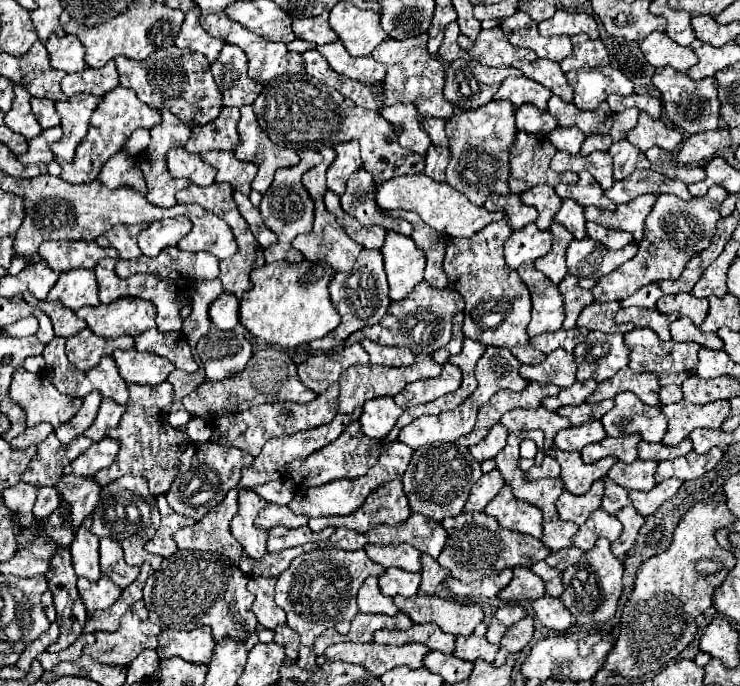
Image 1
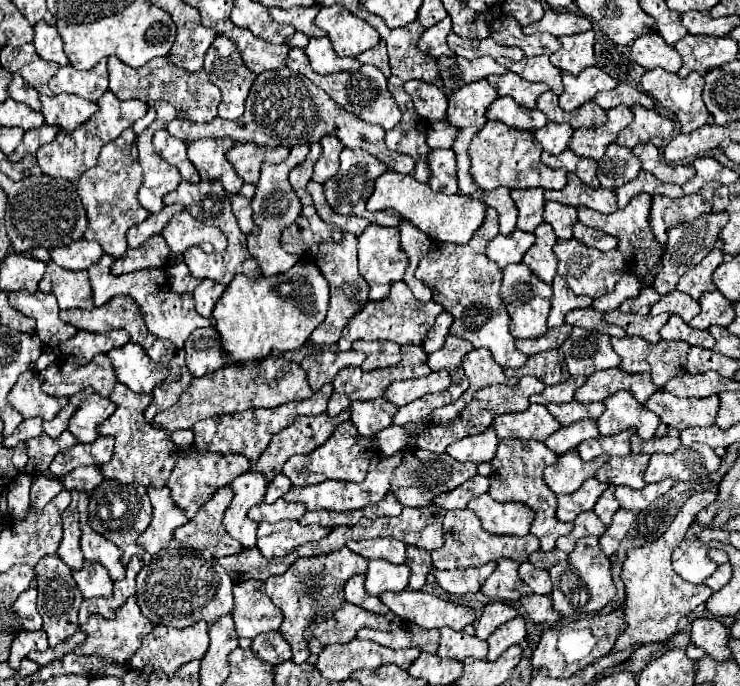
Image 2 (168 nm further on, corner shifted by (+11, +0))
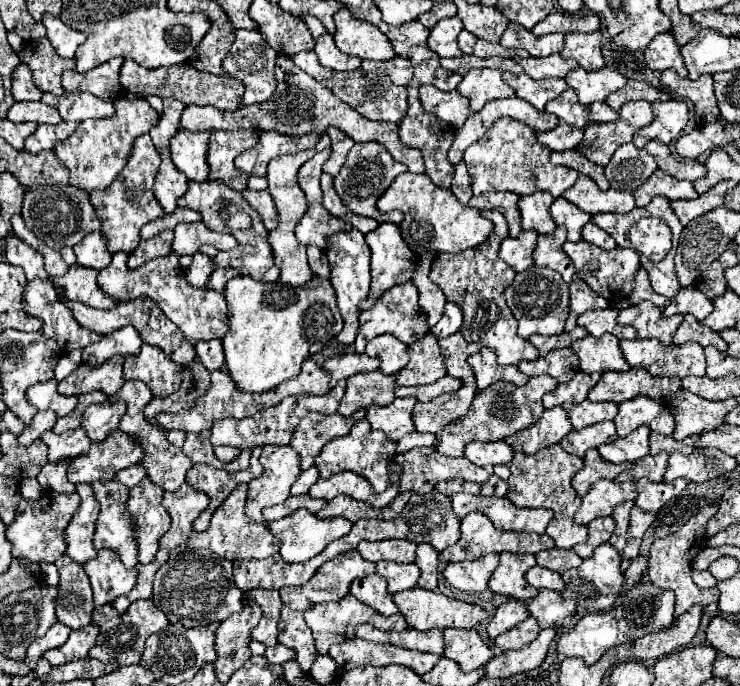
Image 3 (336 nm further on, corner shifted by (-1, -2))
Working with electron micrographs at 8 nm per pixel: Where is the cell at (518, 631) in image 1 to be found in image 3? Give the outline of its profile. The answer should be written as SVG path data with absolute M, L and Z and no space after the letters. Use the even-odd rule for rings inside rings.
M528 617L526 621L518 623L518 625L516 625L516 627L512 627L510 631L506 631L506 633L498 635L498 637L494 639L494 645L496 645L500 651L520 649L522 645L526 645L526 643L534 641L534 639L538 637L538 631L540 631L540 627L538 627L536 619Z

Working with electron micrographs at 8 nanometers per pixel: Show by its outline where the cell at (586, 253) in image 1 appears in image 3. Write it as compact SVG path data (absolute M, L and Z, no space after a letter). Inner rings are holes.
M566 241L564 243L564 251L572 259L572 263L576 267L576 275L582 281L586 281L592 287L592 291L596 291L608 303L614 305L620 299L626 299L630 295L634 273L640 269L640 255L634 249L614 247L610 251L604 251L604 249L598 249L596 245L588 243L588 241L576 241L576 243Z

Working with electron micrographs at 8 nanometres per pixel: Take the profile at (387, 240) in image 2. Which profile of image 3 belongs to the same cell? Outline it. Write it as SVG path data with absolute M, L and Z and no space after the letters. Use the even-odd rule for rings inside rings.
M382 223L378 225L376 231L372 233L366 233L366 243L370 245L372 249L372 259L370 259L370 291L368 291L368 299L364 299L364 303L360 303L360 311L372 307L372 303L384 293L388 291L390 287L394 285L400 285L404 281L410 281L412 279L412 273L416 269L416 257L414 253L408 249L408 245L404 243L402 235L400 235L400 229L398 225L394 223Z

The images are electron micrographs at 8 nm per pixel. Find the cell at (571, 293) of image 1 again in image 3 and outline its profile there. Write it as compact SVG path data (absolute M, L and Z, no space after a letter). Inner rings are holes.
M576 277L570 283L570 315L566 319L566 331L572 331L576 327L576 319L584 311L588 311L588 309L606 309L606 307L608 307L608 301L604 301L582 279Z

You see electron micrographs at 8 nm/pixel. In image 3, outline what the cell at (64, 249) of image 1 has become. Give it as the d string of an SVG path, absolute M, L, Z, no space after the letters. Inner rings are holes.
M100 231L96 233L88 233L76 247L74 247L74 253L78 257L78 265L82 267L90 267L90 269L104 269L108 267L112 255L110 251L106 249L106 243L104 243L104 235L100 235Z

